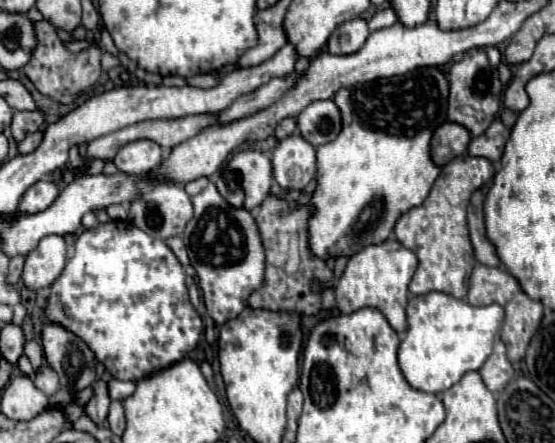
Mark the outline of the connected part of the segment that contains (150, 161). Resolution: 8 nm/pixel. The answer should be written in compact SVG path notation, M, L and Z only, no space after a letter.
M149 140L129 142L113 158L115 166L121 172L135 174L135 176L157 168L161 160L163 160L163 148L157 146L157 142L149 142Z

